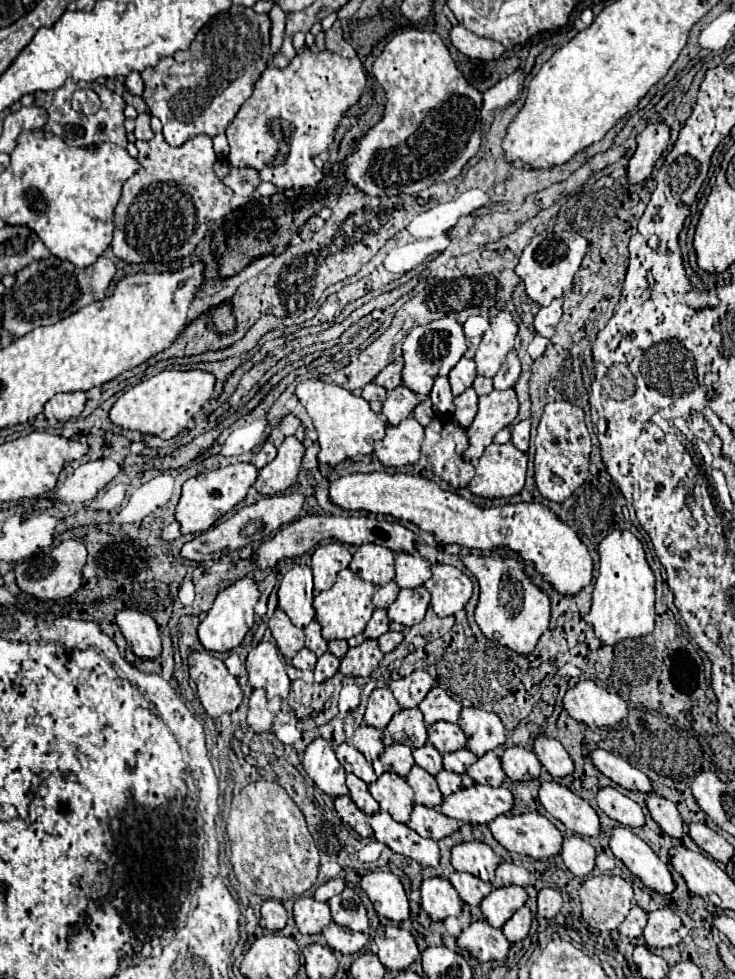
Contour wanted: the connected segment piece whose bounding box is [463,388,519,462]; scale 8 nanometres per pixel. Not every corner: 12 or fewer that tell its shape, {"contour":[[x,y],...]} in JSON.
{"contour":[[513,388],[481,396],[463,460],[477,462],[517,418]]}

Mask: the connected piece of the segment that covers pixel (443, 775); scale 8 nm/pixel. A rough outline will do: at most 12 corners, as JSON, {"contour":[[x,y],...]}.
{"contour":[[441,770],[437,784],[447,798],[467,786],[467,776]]}

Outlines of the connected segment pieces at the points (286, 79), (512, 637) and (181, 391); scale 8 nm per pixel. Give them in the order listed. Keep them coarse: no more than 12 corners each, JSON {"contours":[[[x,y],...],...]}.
{"contours":[[[305,48],[227,128],[231,168],[317,186],[365,70]],[[473,556],[475,622],[521,656],[549,628],[551,602],[513,558]],[[163,370],[125,392],[113,424],[177,436],[213,396],[205,370]]]}

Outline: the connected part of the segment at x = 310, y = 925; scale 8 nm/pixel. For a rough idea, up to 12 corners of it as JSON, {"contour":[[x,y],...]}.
{"contour":[[301,896],[293,918],[301,934],[319,934],[331,924],[325,902]]}

